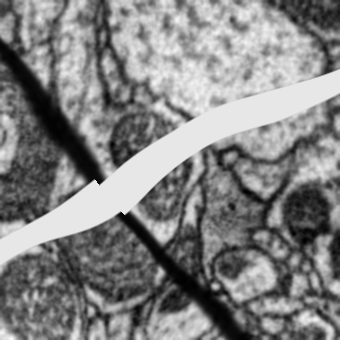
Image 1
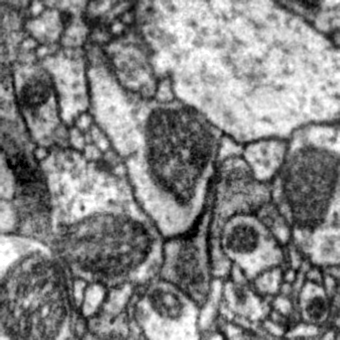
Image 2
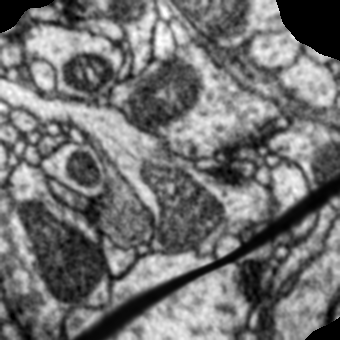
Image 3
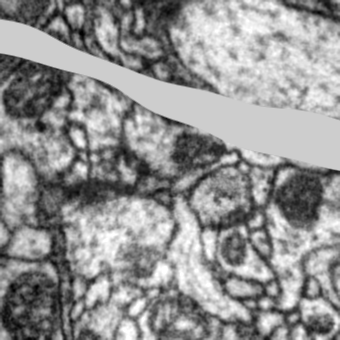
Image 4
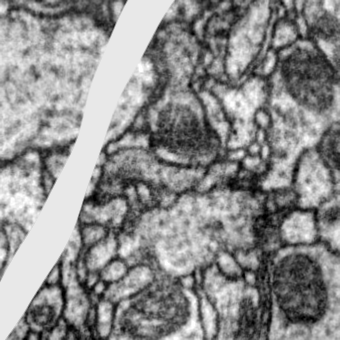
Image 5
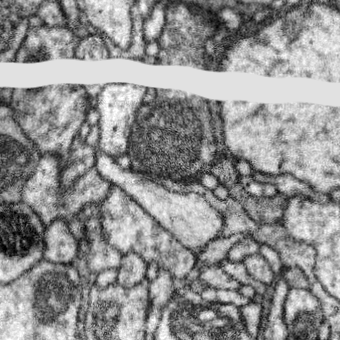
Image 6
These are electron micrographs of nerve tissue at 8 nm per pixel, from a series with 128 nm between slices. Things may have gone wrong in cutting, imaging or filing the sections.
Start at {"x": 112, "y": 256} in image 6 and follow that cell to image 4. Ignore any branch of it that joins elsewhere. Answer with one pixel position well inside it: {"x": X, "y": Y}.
{"x": 78, "y": 285}

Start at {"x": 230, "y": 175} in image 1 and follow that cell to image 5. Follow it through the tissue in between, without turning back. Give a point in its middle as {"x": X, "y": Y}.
{"x": 125, "y": 168}

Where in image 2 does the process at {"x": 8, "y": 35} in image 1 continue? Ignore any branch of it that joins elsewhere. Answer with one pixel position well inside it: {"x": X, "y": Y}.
{"x": 45, "y": 29}

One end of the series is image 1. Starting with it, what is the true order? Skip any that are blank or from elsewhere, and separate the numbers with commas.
1, 2, 3, 4, 5, 6

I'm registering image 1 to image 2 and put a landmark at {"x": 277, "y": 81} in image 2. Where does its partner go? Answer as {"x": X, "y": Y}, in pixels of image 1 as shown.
{"x": 263, "y": 76}

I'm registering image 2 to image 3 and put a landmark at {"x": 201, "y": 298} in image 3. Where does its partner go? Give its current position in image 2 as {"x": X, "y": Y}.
{"x": 214, "y": 36}

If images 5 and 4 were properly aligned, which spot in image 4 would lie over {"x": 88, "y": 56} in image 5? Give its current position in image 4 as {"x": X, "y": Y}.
{"x": 238, "y": 47}

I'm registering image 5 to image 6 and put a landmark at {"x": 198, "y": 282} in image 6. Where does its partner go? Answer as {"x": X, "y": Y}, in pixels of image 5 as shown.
{"x": 149, "y": 270}

